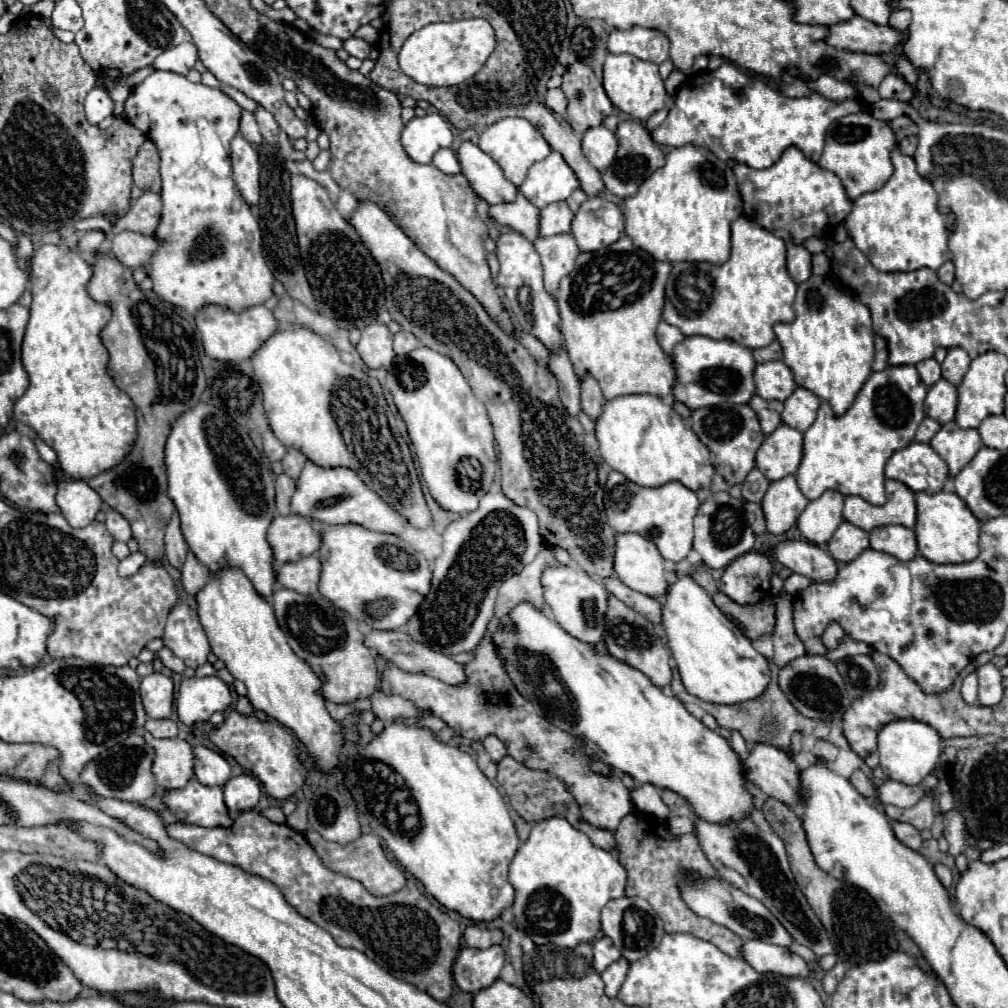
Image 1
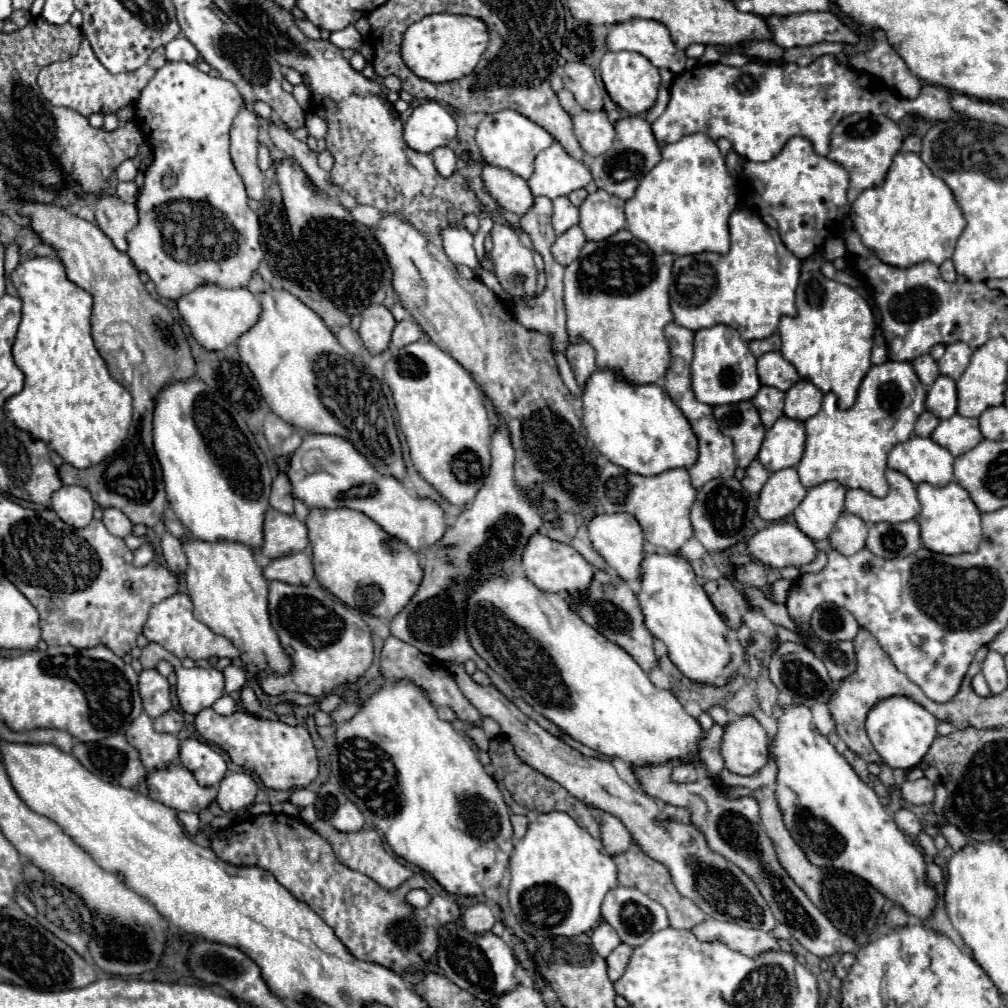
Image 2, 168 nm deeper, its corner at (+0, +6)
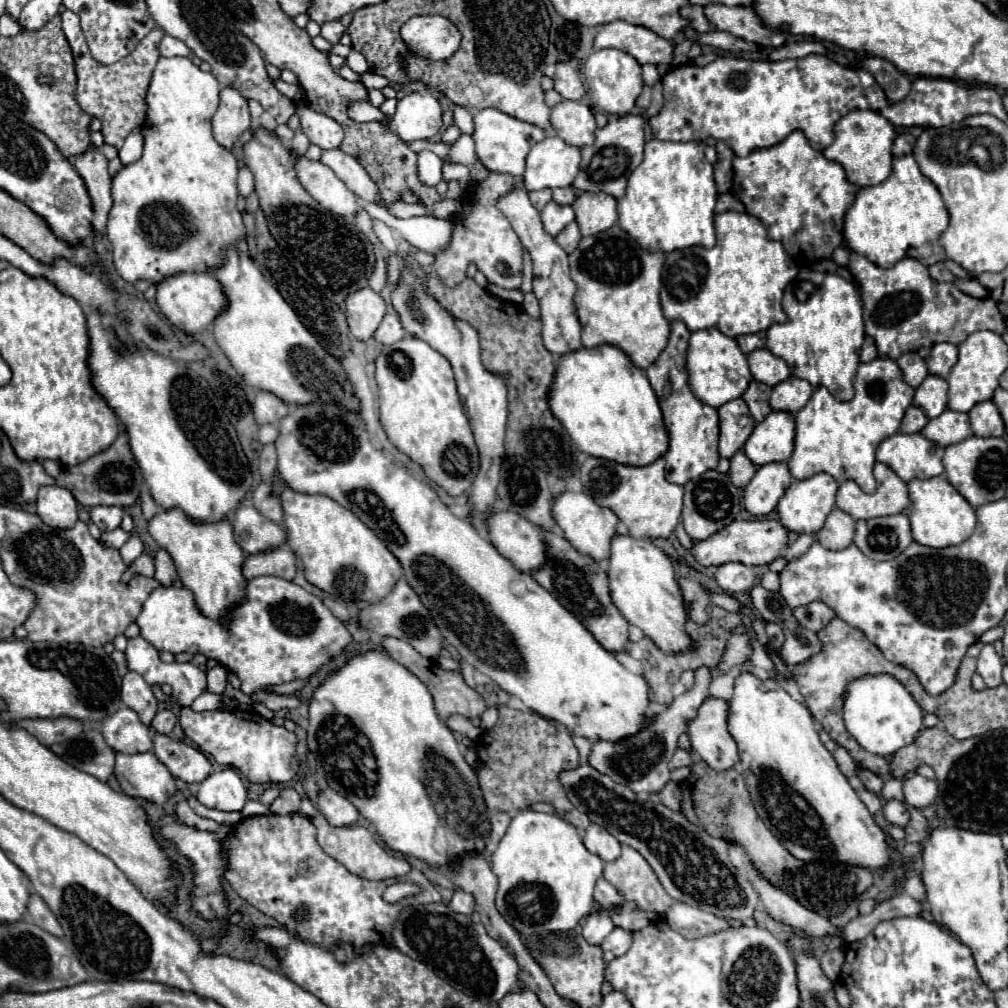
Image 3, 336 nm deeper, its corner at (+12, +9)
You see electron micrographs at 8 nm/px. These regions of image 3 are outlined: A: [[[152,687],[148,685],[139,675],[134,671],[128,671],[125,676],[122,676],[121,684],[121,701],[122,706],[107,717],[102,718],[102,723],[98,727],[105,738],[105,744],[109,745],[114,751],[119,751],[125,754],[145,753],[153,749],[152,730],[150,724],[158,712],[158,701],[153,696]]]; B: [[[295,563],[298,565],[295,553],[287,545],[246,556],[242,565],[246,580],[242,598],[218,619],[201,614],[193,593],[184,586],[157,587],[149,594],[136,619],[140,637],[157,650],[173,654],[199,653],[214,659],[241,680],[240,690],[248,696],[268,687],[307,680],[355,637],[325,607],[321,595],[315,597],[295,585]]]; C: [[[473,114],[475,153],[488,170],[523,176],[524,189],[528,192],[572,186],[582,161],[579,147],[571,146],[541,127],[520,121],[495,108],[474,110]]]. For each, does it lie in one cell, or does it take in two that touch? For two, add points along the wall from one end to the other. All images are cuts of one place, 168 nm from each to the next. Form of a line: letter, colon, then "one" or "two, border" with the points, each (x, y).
A: two, border (122, 706), (128, 706), (144, 724), (149, 726)
B: two, border (246, 580), (260, 575), (273, 575), (294, 581)
C: two, border (550, 134), (540, 140), (526, 154), (525, 169), (522, 175)

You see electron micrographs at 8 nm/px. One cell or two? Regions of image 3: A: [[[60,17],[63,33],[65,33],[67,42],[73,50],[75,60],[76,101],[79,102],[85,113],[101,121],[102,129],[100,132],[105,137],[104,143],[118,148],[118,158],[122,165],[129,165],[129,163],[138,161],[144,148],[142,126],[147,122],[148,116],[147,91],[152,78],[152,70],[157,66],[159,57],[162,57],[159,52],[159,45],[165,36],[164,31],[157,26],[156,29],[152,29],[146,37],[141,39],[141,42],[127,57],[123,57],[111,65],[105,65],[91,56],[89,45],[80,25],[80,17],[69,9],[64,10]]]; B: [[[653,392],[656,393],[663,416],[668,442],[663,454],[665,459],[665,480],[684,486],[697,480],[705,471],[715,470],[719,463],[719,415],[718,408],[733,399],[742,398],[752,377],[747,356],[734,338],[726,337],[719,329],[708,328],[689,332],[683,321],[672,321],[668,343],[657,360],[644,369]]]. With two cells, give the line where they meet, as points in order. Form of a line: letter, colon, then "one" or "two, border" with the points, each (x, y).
A: two, border (141, 128), (136, 127), (124, 139), (119, 148)
B: two, border (691, 332), (685, 354), (689, 388), (698, 398), (717, 408)

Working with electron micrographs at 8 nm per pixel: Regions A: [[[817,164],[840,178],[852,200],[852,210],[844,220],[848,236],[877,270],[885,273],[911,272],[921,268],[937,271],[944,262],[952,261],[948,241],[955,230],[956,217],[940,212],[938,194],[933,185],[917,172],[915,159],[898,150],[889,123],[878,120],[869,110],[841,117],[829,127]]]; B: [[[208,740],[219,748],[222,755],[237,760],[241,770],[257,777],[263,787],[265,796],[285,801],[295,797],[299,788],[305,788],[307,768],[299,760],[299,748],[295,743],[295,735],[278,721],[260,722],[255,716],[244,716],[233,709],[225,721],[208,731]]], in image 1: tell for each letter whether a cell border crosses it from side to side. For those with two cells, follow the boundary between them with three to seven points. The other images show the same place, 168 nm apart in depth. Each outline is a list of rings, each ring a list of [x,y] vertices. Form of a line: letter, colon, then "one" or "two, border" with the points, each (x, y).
A: two, border (897, 149), (890, 154), (893, 171), (886, 181), (878, 189), (865, 192), (852, 200)
B: one

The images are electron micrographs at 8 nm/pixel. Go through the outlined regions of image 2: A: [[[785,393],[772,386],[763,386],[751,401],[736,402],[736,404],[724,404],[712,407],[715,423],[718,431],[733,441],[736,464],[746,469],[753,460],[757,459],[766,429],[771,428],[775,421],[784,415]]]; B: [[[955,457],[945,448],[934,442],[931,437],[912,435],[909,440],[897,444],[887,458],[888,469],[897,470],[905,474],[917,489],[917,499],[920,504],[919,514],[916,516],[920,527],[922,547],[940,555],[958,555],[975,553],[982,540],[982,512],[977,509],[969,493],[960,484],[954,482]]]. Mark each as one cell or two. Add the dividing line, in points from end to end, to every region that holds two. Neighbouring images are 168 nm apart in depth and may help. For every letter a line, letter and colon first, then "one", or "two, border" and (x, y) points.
A: two, border (750, 401), (757, 410), (760, 421), (766, 428)
B: two, border (953, 481), (939, 486), (926, 482), (916, 485)

